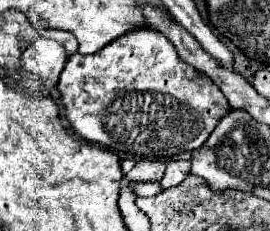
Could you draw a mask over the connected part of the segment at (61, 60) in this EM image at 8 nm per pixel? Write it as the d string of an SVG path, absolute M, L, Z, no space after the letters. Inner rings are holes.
M36 39L24 53L22 53L22 65L38 75L42 81L58 83L60 71L66 63L66 51L60 43L48 41L48 39Z

